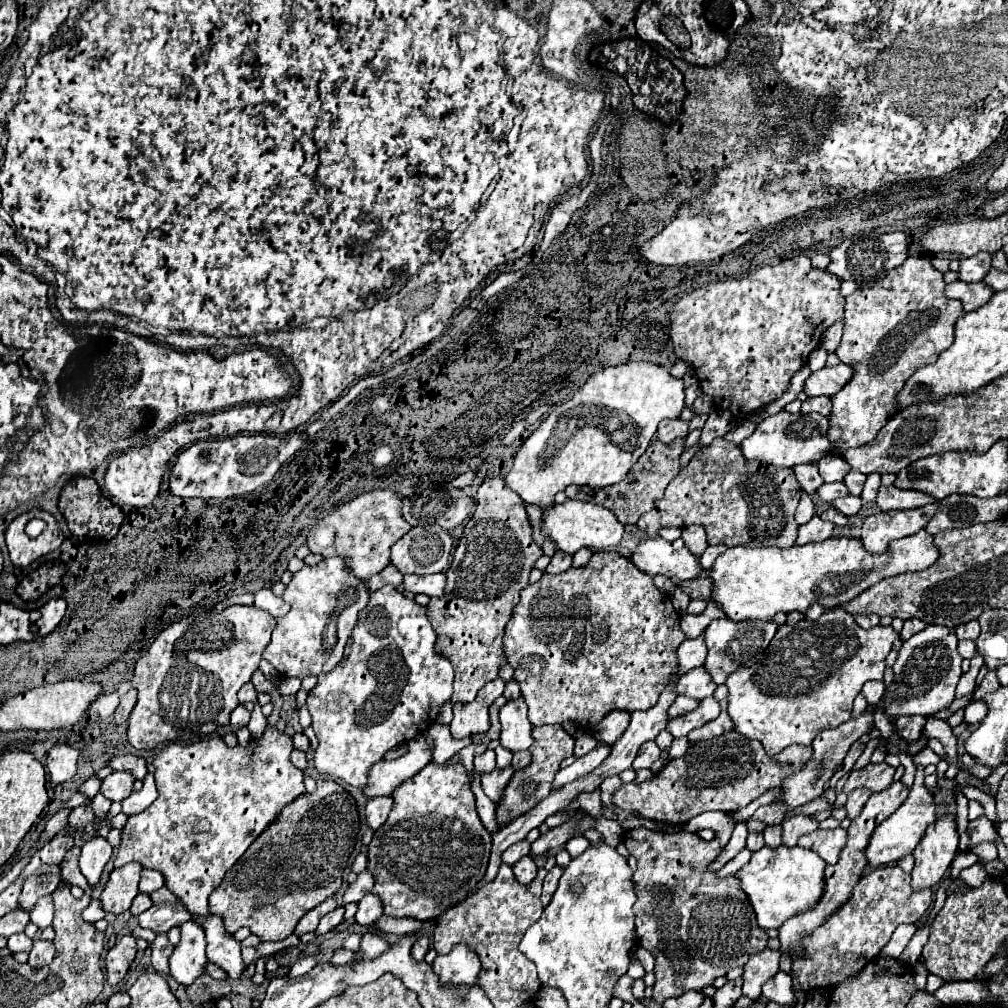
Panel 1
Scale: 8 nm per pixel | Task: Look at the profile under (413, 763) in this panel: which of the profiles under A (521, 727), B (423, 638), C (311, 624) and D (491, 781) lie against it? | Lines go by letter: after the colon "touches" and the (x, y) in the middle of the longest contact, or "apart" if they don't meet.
A: apart
B: touches (368, 770)
C: apart
D: apart

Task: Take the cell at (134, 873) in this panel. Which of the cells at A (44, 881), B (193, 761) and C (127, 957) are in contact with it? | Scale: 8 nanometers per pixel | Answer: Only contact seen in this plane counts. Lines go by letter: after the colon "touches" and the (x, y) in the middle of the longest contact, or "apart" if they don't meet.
A: apart
B: touches (130, 862)
C: apart

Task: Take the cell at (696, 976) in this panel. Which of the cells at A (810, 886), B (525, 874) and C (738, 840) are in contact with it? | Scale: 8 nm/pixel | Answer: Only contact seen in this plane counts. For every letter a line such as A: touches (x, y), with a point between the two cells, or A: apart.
A: touches (749, 902)
B: apart
C: touches (716, 857)

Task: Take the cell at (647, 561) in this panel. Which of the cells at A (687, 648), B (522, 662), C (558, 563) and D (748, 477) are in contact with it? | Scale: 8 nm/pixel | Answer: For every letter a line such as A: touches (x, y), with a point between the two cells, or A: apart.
A: apart
B: touches (638, 568)
C: apart
D: touches (650, 536)

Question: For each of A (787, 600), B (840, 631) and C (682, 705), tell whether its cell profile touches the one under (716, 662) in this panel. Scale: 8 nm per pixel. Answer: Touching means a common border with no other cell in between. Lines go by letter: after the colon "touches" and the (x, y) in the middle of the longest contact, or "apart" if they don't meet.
A: touches (747, 619)
B: touches (757, 659)
C: apart

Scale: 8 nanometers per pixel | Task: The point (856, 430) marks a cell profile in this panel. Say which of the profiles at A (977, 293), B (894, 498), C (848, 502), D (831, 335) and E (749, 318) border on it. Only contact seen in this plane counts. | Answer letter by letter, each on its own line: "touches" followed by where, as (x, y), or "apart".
A: touches (952, 298)
B: apart
C: apart
D: touches (841, 335)
E: touches (843, 307)

